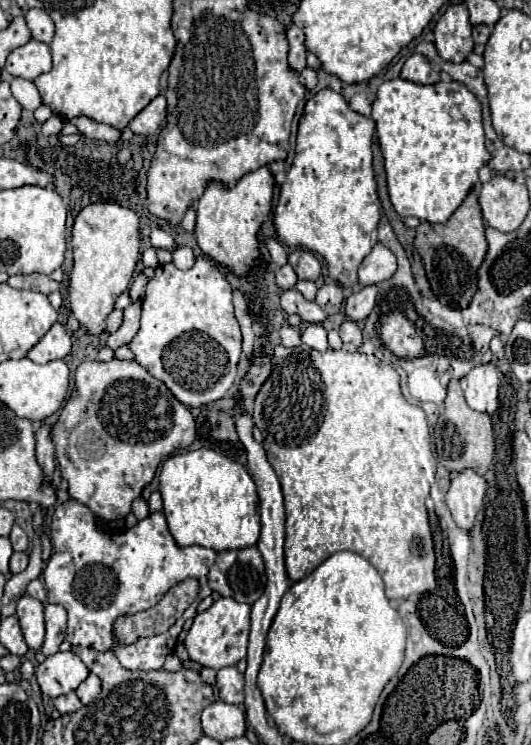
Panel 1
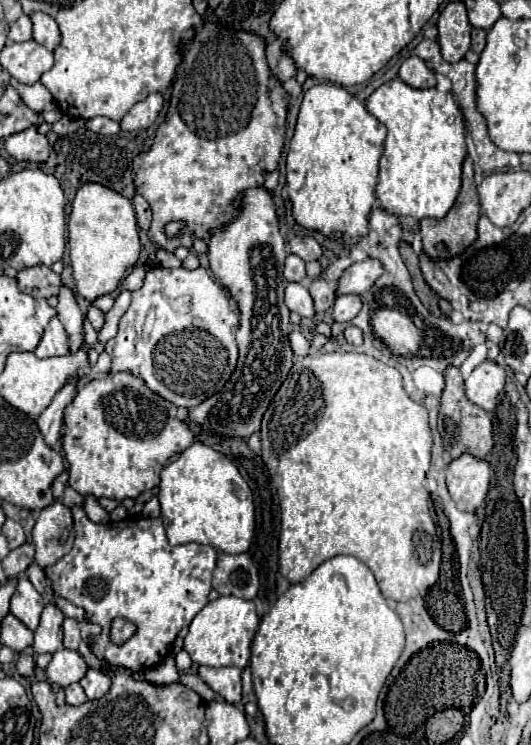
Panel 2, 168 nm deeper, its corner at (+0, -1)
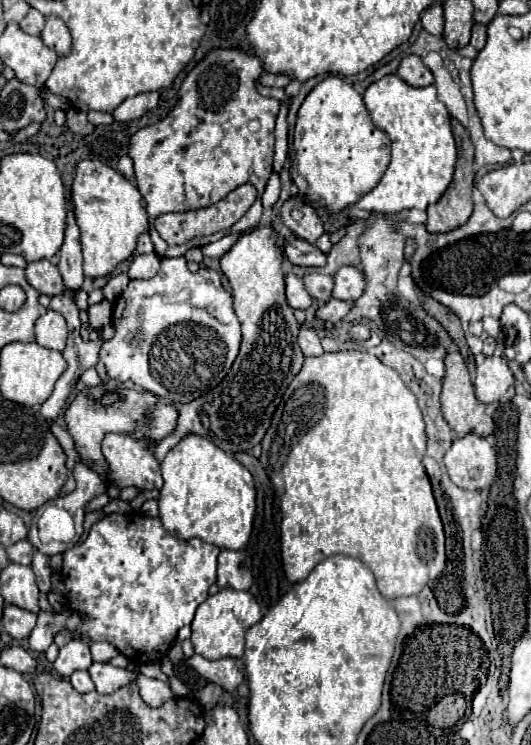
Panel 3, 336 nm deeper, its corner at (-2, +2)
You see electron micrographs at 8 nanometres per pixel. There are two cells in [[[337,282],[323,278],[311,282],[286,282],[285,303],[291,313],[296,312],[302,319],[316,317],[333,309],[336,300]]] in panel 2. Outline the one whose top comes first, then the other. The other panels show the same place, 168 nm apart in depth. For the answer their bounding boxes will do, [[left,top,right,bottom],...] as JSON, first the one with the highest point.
[[307,278,337,315],[285,282,317,320]]

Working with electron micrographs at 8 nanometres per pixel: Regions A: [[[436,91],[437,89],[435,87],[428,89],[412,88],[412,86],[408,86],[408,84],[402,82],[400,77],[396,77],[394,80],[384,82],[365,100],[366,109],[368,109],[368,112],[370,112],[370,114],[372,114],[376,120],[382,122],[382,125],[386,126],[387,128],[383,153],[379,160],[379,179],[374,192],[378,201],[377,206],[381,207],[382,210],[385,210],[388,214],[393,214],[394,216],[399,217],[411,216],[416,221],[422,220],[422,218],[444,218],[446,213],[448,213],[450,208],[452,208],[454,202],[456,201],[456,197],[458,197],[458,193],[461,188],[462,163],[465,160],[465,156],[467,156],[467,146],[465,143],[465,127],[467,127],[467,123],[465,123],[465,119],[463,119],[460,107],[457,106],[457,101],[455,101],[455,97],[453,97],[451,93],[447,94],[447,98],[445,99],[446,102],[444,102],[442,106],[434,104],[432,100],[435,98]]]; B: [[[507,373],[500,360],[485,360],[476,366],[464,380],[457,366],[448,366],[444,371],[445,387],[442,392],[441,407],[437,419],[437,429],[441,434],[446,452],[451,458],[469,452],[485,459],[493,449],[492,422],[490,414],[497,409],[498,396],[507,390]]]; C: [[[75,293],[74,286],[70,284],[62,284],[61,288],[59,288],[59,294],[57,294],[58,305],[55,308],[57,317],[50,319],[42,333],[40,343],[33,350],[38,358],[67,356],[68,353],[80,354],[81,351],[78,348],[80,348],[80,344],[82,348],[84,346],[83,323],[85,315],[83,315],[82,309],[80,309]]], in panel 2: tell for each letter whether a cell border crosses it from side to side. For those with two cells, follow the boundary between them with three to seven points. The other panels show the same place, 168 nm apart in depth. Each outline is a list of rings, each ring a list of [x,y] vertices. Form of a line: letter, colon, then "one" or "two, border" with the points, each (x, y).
A: one
B: two, border (465, 380), (465, 395), (489, 414)
C: two, border (57, 316), (67, 333), (69, 352)

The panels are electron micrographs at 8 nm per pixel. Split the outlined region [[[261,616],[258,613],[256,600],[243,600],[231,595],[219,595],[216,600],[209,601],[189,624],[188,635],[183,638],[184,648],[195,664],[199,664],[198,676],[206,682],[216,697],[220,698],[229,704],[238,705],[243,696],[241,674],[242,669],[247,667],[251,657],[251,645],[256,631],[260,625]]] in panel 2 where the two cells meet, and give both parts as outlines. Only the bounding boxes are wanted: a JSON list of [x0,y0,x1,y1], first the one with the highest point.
[[183,595,260,669],[197,665,244,705]]

